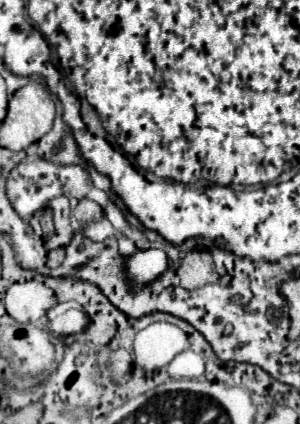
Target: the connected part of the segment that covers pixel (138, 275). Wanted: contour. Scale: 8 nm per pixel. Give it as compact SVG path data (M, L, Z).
M150 248L126 258L126 272L134 288L156 280L166 270L168 270L168 258L162 250Z

